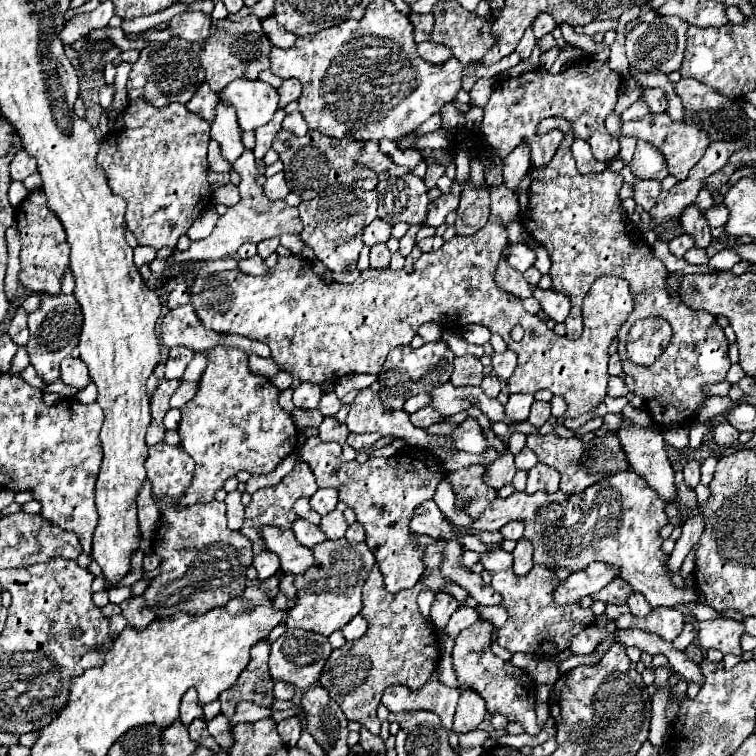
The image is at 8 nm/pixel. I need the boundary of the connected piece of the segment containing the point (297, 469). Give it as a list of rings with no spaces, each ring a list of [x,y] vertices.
[[[296,459],[294,469],[292,469],[276,487],[258,489],[258,491],[252,495],[252,503],[246,507],[244,525],[242,525],[240,533],[242,533],[246,539],[250,539],[252,547],[254,547],[254,555],[260,555],[260,553],[268,551],[268,547],[264,547],[264,543],[262,543],[260,527],[264,527],[264,525],[274,525],[274,527],[280,527],[280,529],[290,529],[292,523],[294,523],[294,519],[298,517],[296,511],[294,511],[294,507],[292,507],[294,501],[300,499],[300,497],[310,499],[316,491],[318,491],[318,485],[316,485],[314,473],[310,471],[308,463],[304,463],[302,459]]]

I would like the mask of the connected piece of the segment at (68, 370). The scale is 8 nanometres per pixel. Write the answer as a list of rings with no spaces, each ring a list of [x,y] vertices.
[[[68,355],[66,359],[62,359],[62,367],[60,367],[60,379],[66,385],[72,385],[76,389],[82,389],[90,383],[90,375],[88,375],[88,367],[84,365],[82,359],[74,359],[72,355]]]

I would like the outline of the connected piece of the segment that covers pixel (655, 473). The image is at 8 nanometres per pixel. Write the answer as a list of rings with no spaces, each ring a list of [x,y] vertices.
[[[624,421],[624,427],[618,429],[618,439],[630,459],[630,467],[634,467],[634,471],[642,475],[664,501],[676,501],[674,471],[668,463],[662,433]]]

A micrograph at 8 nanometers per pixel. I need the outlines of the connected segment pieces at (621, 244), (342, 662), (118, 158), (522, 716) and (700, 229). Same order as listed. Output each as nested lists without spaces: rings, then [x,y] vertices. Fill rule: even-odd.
[[[558,127],[566,133],[564,143],[546,167],[528,171],[516,189],[520,201],[520,221],[534,241],[546,247],[552,269],[550,277],[554,289],[570,297],[572,309],[566,325],[566,337],[578,339],[582,335],[582,301],[594,279],[602,275],[614,275],[626,279],[630,293],[634,297],[634,311],[622,325],[618,339],[618,353],[624,363],[624,373],[634,377],[634,395],[644,399],[644,405],[658,427],[690,423],[696,417],[696,409],[704,403],[704,385],[718,383],[726,379],[730,359],[728,359],[728,339],[724,329],[716,323],[716,317],[708,311],[694,311],[686,307],[678,295],[666,291],[668,271],[660,259],[654,257],[652,247],[646,243],[642,231],[630,221],[628,213],[622,209],[618,191],[622,187],[622,175],[614,171],[604,171],[600,175],[578,173],[570,145],[570,127]],[[662,317],[672,327],[672,339],[650,367],[636,365],[626,355],[626,335],[638,319]]]
[[[378,565],[372,567],[362,591],[362,615],[370,623],[366,635],[358,641],[348,641],[342,649],[334,649],[324,665],[324,675],[320,685],[330,693],[330,697],[342,707],[350,721],[358,721],[372,735],[380,733],[380,721],[376,709],[382,699],[382,691],[394,684],[406,685],[412,691],[422,687],[434,667],[440,661],[438,637],[432,621],[424,619],[416,597],[424,591],[424,583],[416,583],[412,589],[388,593],[384,589],[384,579]]]
[[[136,101],[126,107],[122,113],[124,129],[120,133],[110,135],[98,153],[98,165],[106,171],[108,185],[112,193],[126,199],[126,223],[130,231],[136,235],[140,245],[150,245],[154,249],[176,247],[180,235],[184,235],[190,225],[210,207],[210,183],[208,183],[208,161],[206,151],[210,143],[210,123],[190,113],[186,105],[172,103],[170,107],[156,109],[146,101]]]
[[[476,621],[474,625],[466,627],[454,643],[452,649],[452,665],[458,677],[458,689],[472,689],[484,701],[488,713],[500,713],[510,721],[520,723],[528,735],[538,735],[540,727],[536,723],[536,683],[524,671],[514,667],[510,661],[498,659],[490,649],[492,637],[492,623]]]
[[[694,203],[684,209],[680,221],[684,225],[684,231],[694,239],[694,243],[696,243],[698,249],[710,247],[710,241],[712,241],[710,227],[708,227],[708,223],[704,219],[704,213]]]

